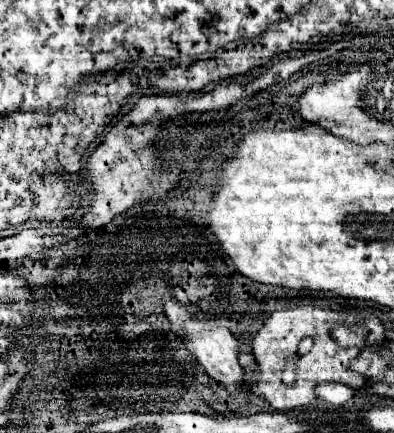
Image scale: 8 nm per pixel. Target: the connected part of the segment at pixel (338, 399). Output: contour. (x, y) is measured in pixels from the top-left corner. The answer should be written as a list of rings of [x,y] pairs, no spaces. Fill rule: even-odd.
[[[326,383],[326,385],[316,387],[318,399],[324,399],[336,407],[342,407],[344,403],[348,403],[354,397],[354,393],[356,393],[354,389],[342,385],[342,383]]]

